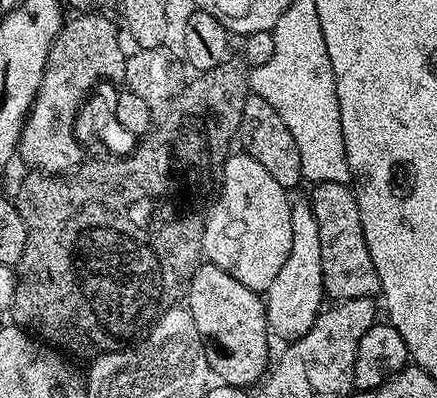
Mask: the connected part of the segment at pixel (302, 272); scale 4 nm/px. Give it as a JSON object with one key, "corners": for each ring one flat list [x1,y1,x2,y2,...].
{"corners":[[295,203,290,210,292,222,292,250,276,274,276,282,264,293,266,323,269,331,282,342,293,342,308,334,318,320,323,307,322,255,320,254,320,226,309,203]]}

